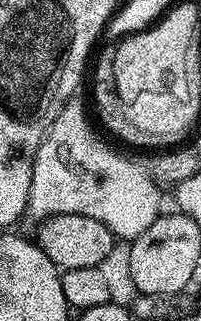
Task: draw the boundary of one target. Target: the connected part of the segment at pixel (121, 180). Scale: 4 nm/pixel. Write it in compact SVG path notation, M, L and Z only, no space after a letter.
M75 96L64 104L64 108L48 128L48 132L36 152L32 168L30 199L26 205L29 217L41 220L51 218L53 214L92 216L92 220L100 220L100 224L104 224L111 230L115 239L136 239L140 236L140 232L148 229L148 224L152 224L158 219L158 215L163 209L162 198L158 195L159 183L153 182L148 176L148 172L144 172L144 168L140 168L133 157L130 159L125 158L122 154L117 154L108 143L101 142L94 135L94 130L90 127L89 120L86 119L86 106L80 98Z

